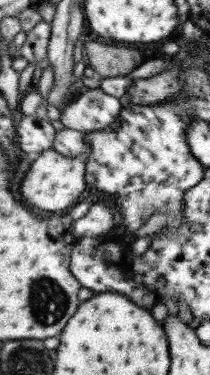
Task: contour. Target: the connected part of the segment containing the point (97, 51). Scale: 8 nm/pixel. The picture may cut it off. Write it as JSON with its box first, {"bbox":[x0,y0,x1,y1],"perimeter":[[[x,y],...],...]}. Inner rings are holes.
{"bbox":[83,42,145,79],"perimeter":[[[83,42],[86,61],[99,79],[120,77],[145,61],[144,55],[133,48],[115,47],[99,42]]]}

